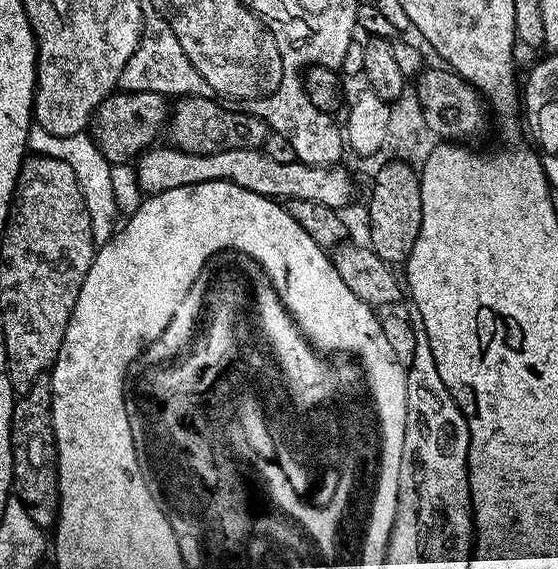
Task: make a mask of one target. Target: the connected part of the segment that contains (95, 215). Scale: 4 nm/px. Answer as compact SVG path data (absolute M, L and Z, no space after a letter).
M32 124L27 137L27 149L32 155L44 154L50 158L65 160L65 164L73 168L73 176L77 176L77 184L81 188L81 196L85 196L85 208L89 208L89 228L93 228L93 240L96 247L104 246L115 235L117 223L120 221L119 198L115 195L112 163L105 160L95 139L87 132L73 136L53 136L45 132L45 128Z

